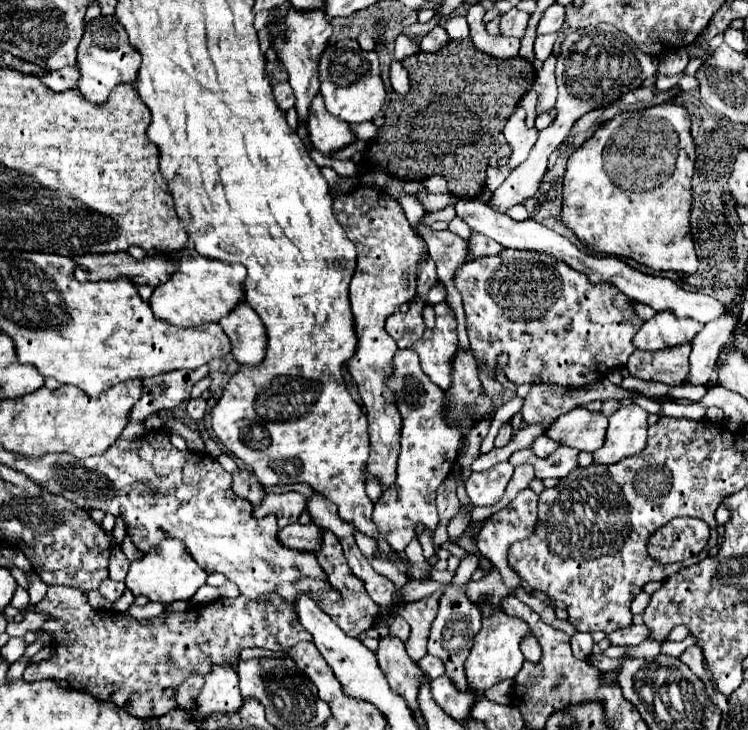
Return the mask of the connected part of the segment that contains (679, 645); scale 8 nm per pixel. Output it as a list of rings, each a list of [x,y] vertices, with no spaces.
[[[688,635],[681,642],[665,641],[661,645],[661,653],[679,658],[680,655],[687,649],[689,646],[695,645],[697,640],[691,635]]]

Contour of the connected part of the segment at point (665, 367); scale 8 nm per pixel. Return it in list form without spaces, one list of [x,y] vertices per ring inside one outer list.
[[[679,345],[661,351],[635,351],[629,357],[627,369],[641,379],[657,379],[665,385],[681,385],[689,375],[689,345]]]

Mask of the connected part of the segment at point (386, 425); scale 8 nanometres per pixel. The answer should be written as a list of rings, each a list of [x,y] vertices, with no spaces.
[[[359,187],[353,193],[335,199],[333,211],[335,219],[357,247],[357,269],[349,289],[357,349],[347,361],[347,369],[359,387],[359,395],[369,419],[371,455],[367,461],[367,475],[375,475],[381,479],[381,485],[391,487],[400,453],[402,418],[397,409],[397,397],[387,387],[387,379],[393,375],[393,355],[397,351],[397,343],[389,337],[383,325],[385,319],[399,311],[403,303],[415,299],[417,265],[423,259],[427,247],[421,237],[409,231],[409,223],[401,205],[381,189]]]

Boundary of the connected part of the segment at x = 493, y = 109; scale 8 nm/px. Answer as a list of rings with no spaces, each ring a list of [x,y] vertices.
[[[471,39],[449,41],[437,53],[415,53],[401,61],[409,73],[409,93],[389,95],[385,125],[379,129],[379,137],[369,143],[365,161],[379,167],[401,181],[423,181],[431,175],[443,175],[447,179],[449,191],[461,199],[477,197],[485,187],[485,169],[497,149],[507,147],[503,137],[503,125],[511,117],[513,109],[519,105],[521,97],[531,89],[535,81],[533,65],[523,57],[495,59],[477,51]]]

